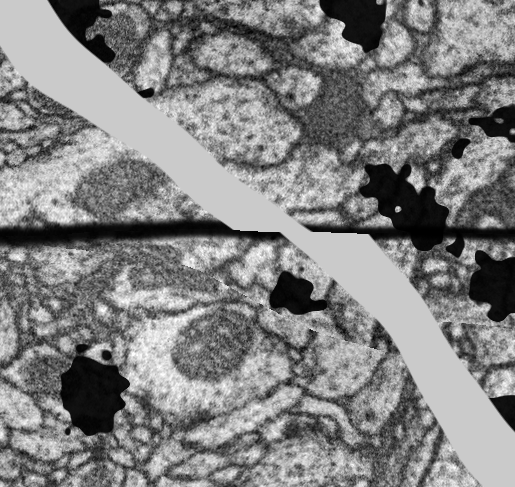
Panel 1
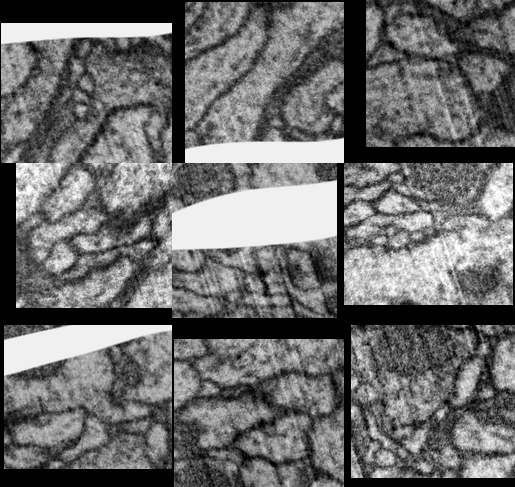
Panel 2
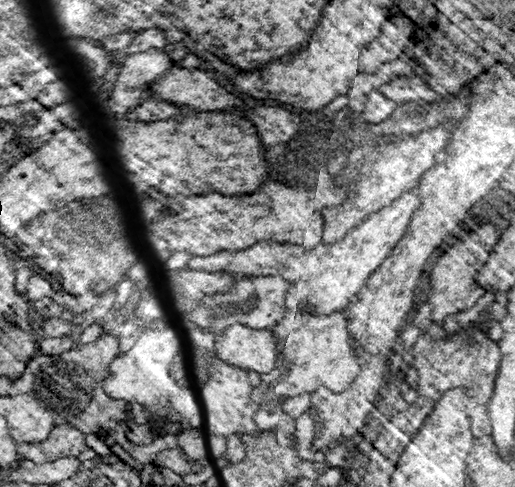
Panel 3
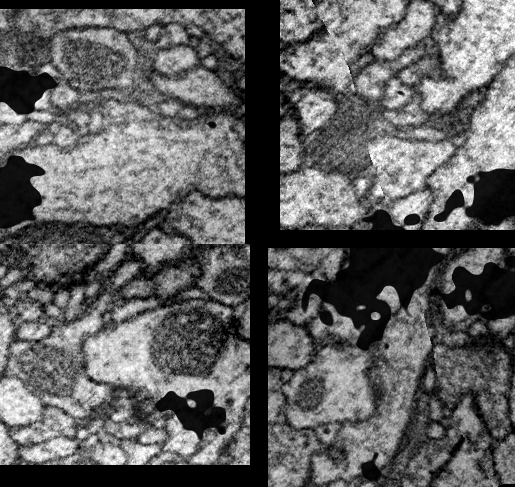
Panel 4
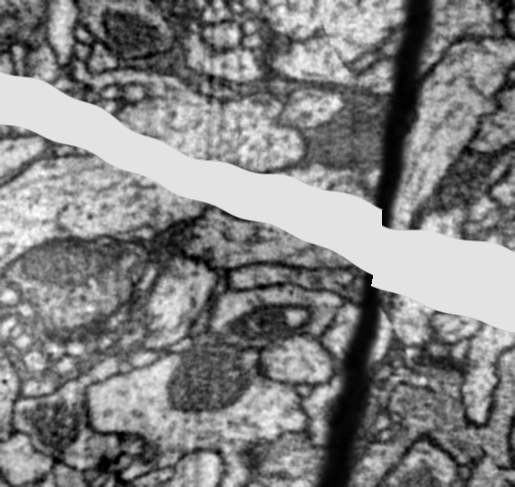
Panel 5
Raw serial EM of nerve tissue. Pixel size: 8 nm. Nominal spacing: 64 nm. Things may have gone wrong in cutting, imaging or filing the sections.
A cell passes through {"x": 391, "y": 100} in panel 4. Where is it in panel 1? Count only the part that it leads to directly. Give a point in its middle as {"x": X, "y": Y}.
{"x": 390, "y": 115}

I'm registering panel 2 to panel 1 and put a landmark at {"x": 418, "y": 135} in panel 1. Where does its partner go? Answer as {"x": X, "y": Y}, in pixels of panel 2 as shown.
{"x": 98, "y": 274}

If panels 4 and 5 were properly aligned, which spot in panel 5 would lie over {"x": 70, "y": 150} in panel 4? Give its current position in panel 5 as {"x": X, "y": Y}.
{"x": 90, "y": 162}

